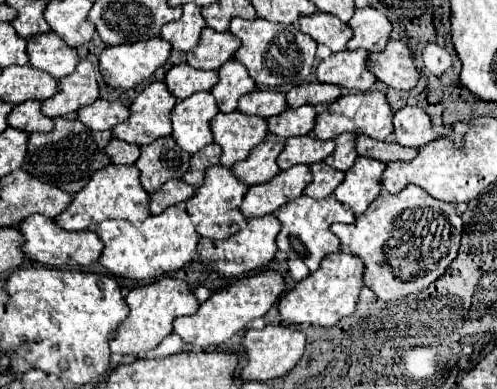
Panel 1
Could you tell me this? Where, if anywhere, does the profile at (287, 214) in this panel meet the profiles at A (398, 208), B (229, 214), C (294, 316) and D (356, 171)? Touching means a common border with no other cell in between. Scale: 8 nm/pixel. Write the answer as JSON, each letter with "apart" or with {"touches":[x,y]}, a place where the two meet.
{"A":{"touches":[335,234]},"B":"apart","C":{"touches":[322,259]},"D":{"touches":[345,205]}}

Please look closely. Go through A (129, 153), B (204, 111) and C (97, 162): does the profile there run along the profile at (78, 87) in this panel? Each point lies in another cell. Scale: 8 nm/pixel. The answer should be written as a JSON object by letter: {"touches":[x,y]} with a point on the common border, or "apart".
{"A":"apart","B":"apart","C":{"touches":[63,116]}}

